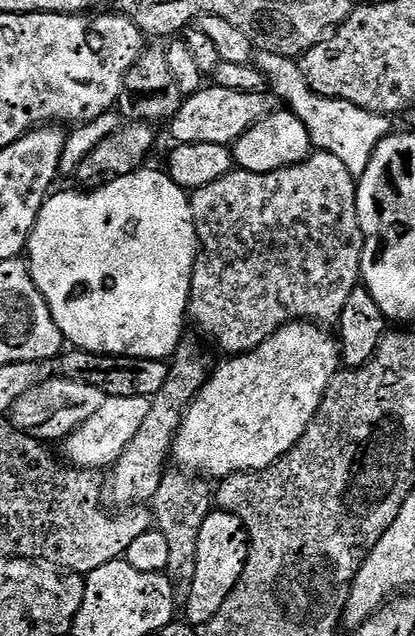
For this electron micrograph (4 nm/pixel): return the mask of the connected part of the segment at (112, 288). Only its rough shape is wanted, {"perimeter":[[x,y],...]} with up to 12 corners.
{"perimeter":[[149,166],[49,195],[26,263],[73,349],[167,361],[198,255]]}

